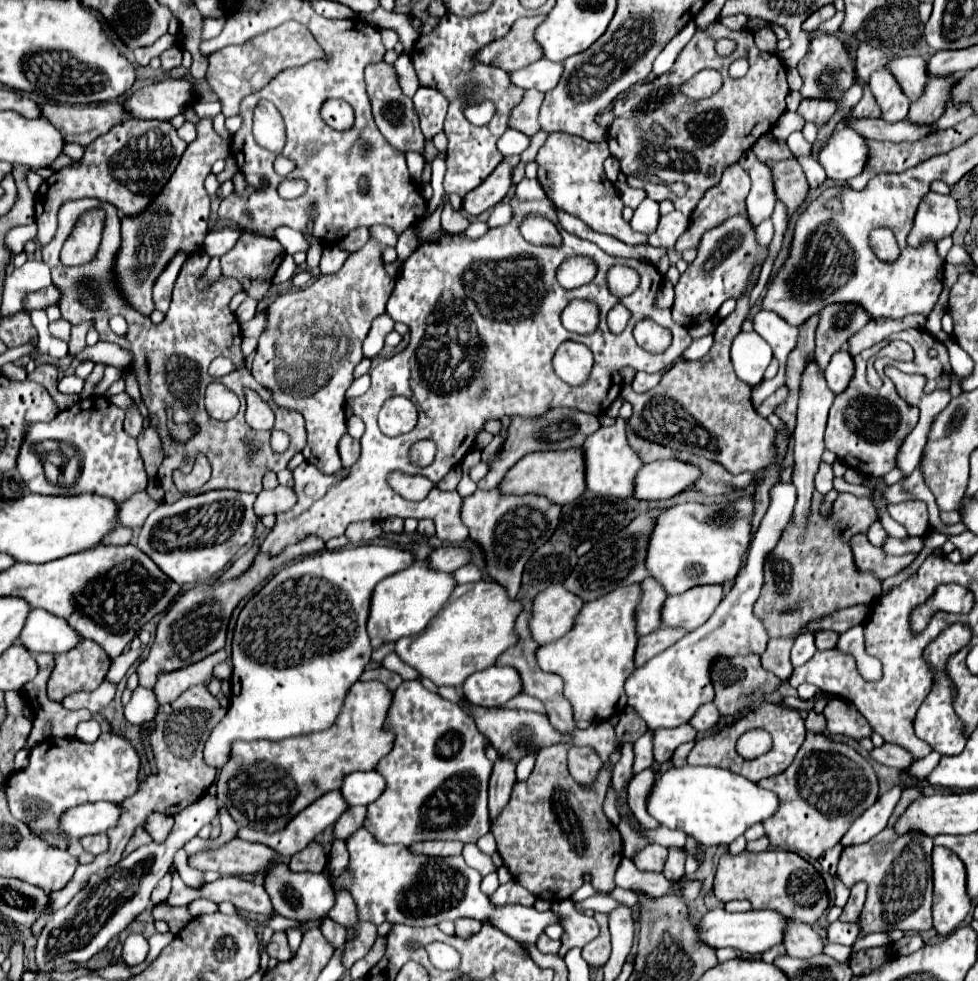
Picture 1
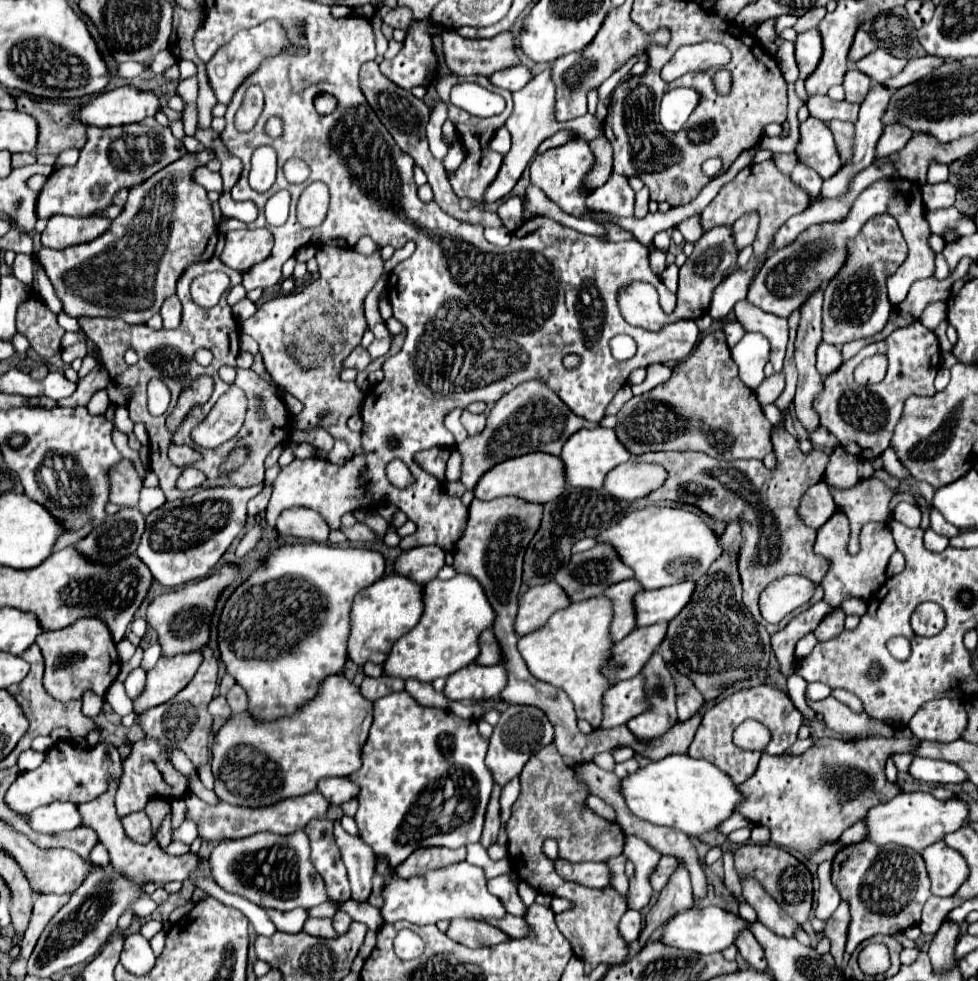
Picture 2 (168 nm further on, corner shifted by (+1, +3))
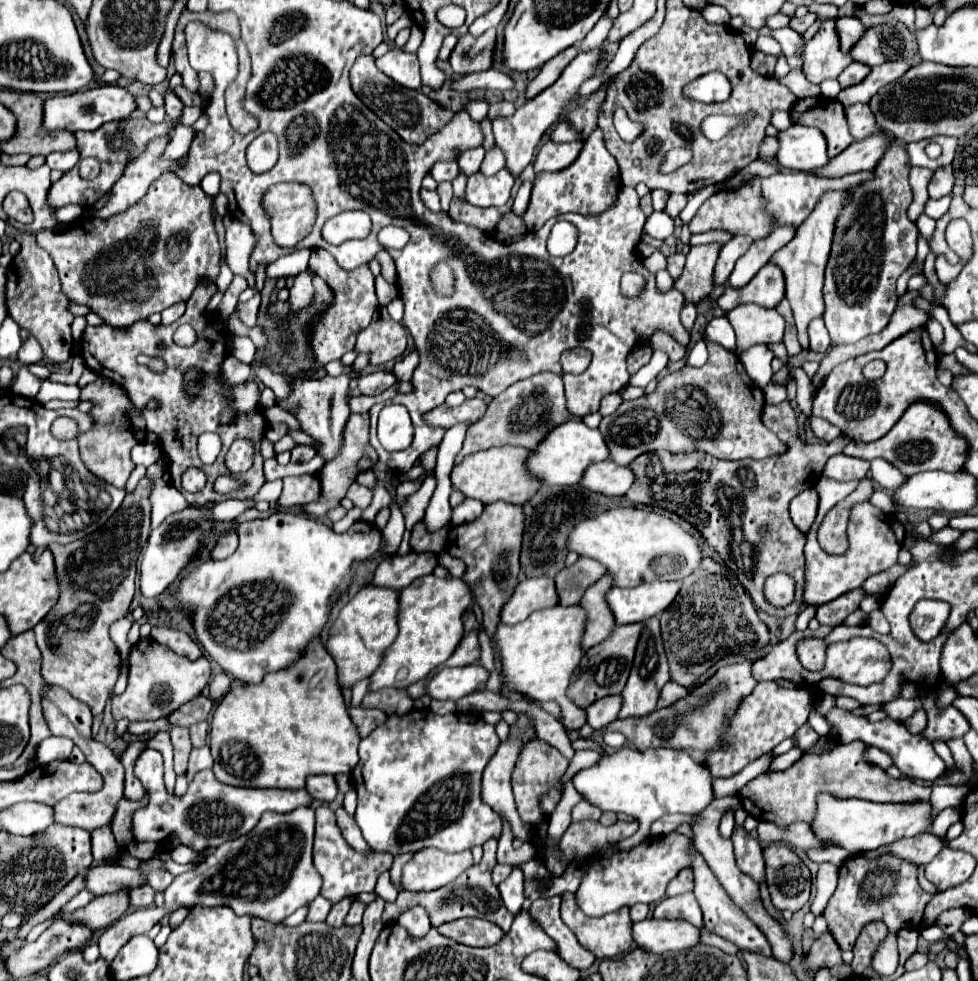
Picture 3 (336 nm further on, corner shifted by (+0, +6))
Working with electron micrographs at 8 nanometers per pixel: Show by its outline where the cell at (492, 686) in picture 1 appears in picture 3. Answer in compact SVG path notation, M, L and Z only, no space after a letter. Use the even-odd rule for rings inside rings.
M481 665L467 667L443 667L431 681L425 685L425 695L431 699L451 699L459 701L461 697L473 693L489 679L489 671Z

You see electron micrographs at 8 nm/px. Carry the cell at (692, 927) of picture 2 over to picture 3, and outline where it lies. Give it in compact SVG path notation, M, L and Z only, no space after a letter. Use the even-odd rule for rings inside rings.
M647 917L631 925L631 935L637 947L651 953L683 951L699 943L699 929L685 921Z

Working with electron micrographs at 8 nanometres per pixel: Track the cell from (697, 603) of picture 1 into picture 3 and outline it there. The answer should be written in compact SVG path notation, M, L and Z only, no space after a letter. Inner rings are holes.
M655 581L643 583L633 589L611 589L607 593L607 605L611 605L611 613L615 615L615 623L637 623L659 615L667 609L675 595L679 593L681 583L675 581Z

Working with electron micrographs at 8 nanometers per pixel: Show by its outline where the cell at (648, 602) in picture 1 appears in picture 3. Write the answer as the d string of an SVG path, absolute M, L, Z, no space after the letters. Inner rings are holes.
M605 575L595 585L591 585L585 591L583 599L579 601L579 605L587 611L587 623L585 623L585 631L583 631L583 639L581 639L583 649L589 649L589 647L601 643L603 639L607 639L615 627L613 613L605 601L605 593L611 589L611 583L613 583L613 579L609 575Z

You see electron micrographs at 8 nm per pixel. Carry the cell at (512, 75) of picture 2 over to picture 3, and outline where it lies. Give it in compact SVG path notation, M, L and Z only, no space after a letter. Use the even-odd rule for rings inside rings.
M495 69L463 75L463 77L459 77L451 83L453 91L473 91L473 89L501 89L501 91L507 91L511 87L513 87L511 77L501 73L501 71L495 71Z

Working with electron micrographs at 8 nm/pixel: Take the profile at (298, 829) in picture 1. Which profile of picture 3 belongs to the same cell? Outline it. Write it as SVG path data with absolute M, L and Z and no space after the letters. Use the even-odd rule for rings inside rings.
M145 749L135 765L135 777L141 779L143 787L149 791L149 803L139 807L133 813L133 839L137 843L151 841L151 843L165 843L171 835L179 835L179 843L187 845L195 851L215 849L221 843L233 841L241 835L247 835L265 811L289 813L297 807L309 805L311 795L305 789L247 789L247 787L231 787L219 783L211 769L199 771L185 795L169 795L163 783L163 758L155 749Z

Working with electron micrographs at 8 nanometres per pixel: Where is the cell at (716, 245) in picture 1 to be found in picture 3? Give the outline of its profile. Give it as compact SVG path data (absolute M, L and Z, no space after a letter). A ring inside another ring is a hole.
M693 245L687 253L687 261L681 277L675 281L675 289L685 295L685 301L697 303L701 297L711 293L713 267L721 245Z

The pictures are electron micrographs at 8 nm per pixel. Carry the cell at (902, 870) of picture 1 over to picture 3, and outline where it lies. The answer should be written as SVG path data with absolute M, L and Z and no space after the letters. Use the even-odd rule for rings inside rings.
M855 855L841 867L839 885L827 903L825 919L835 943L839 943L839 949L849 951L853 949L863 925L873 919L885 921L893 933L899 929L919 929L925 905L931 901L931 897L931 893L921 889L917 881L917 869L911 863L893 855L873 861Z

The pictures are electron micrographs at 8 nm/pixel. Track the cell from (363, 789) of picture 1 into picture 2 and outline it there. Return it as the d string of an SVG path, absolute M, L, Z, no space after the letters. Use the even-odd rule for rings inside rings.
M348 776L346 778L324 778L318 784L318 790L324 794L324 798L330 804L344 804L352 798L358 796L358 784L352 782Z

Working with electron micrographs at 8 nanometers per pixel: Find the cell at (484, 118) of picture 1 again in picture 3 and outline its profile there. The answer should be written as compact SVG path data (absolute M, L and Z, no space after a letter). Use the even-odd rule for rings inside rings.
M439 161L433 171L431 171L433 179L437 183L443 183L443 181L453 181L457 175L459 175L459 167L455 161Z

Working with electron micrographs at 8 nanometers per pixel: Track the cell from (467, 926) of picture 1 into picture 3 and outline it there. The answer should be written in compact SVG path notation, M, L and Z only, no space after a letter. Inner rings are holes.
M471 917L445 923L437 927L437 931L445 937L451 937L453 941L471 947L491 947L499 943L499 939L505 935L499 925L487 923L485 919L471 919Z

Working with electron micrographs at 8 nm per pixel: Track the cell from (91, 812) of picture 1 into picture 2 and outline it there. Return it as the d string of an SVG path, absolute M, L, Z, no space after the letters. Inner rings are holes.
M52 802L48 806L40 806L30 814L30 826L42 834L56 834L82 826L82 816L78 814L76 804Z

